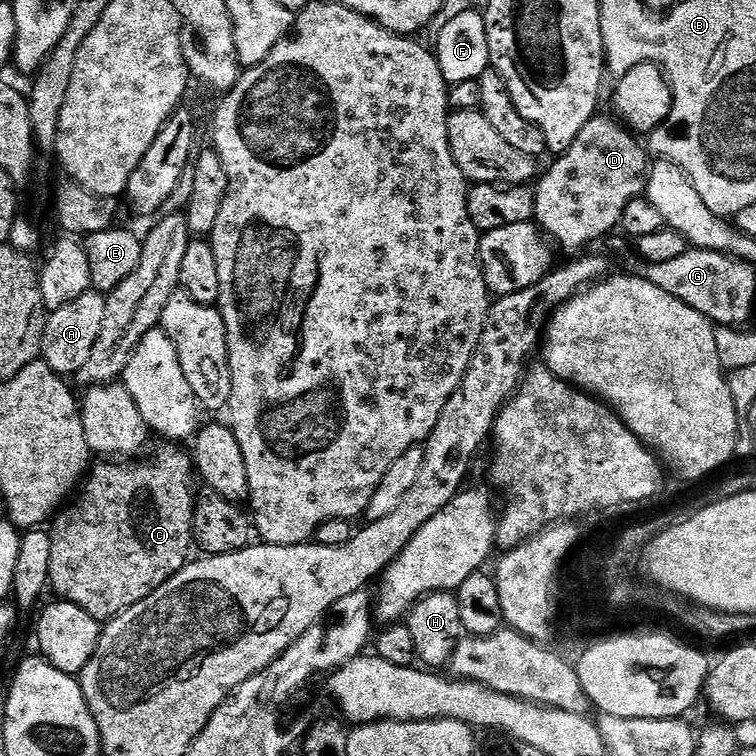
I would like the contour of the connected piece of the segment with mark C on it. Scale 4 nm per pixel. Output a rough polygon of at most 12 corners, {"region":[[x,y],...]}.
{"region":[[192,457],[100,462],[51,521],[51,591],[107,622],[194,544]]}

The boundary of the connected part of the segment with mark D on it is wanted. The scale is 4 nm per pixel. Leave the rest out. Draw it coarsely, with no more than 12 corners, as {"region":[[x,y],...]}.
{"region":[[597,114],[539,177],[535,223],[568,254],[648,187],[649,149]]}

